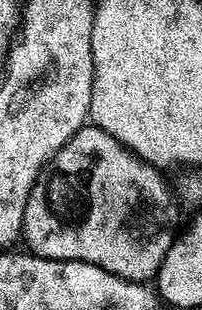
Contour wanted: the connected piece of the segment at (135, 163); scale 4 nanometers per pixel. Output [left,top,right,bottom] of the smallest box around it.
[22,123,178,283]

